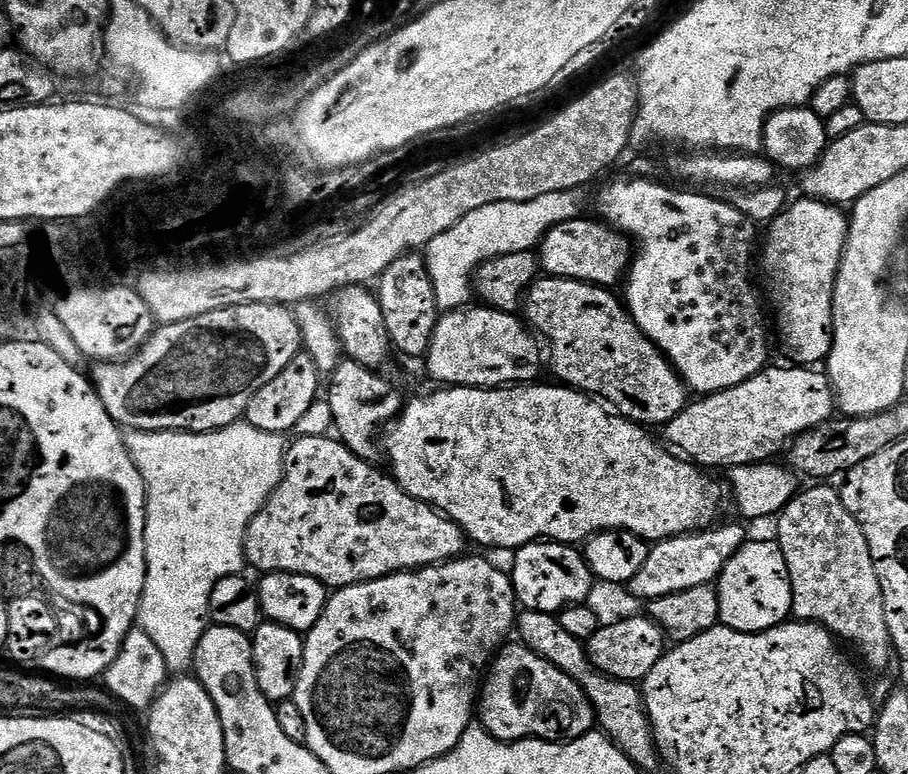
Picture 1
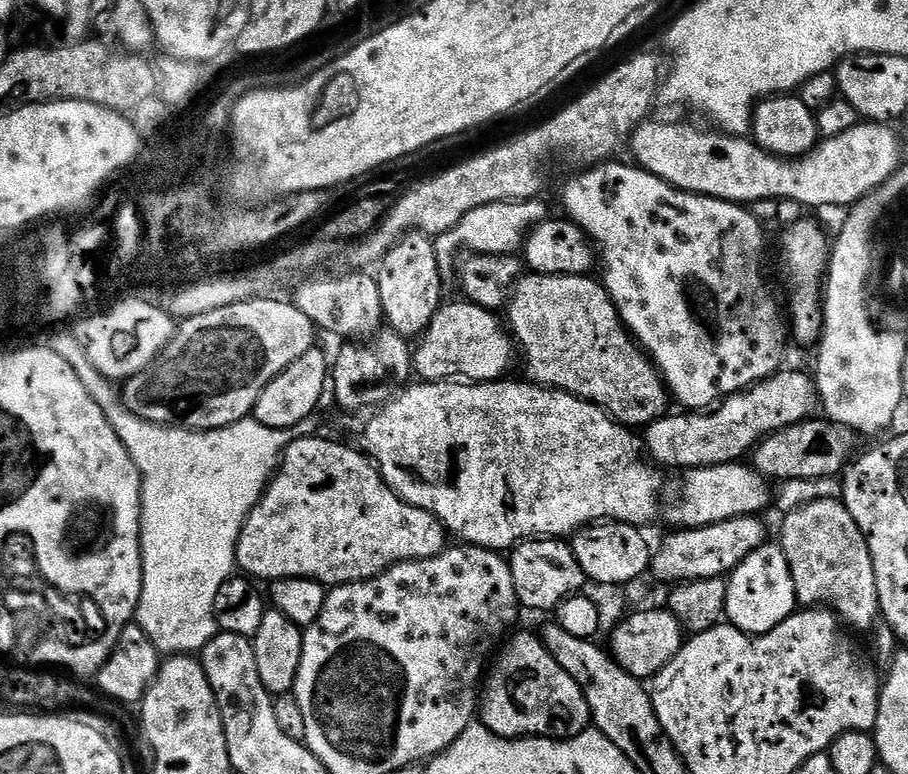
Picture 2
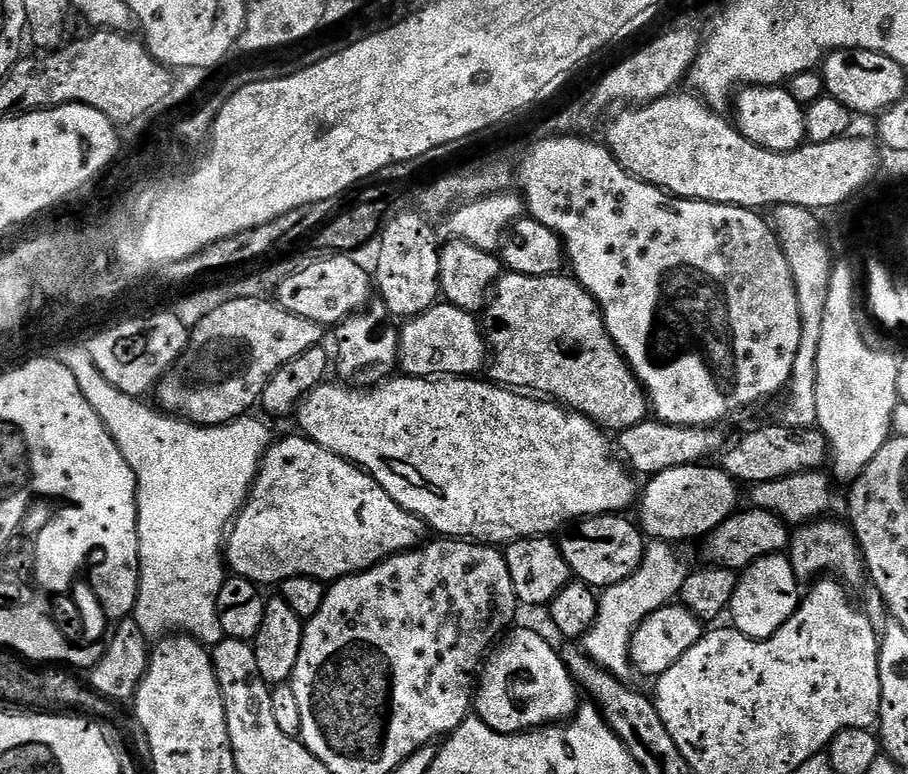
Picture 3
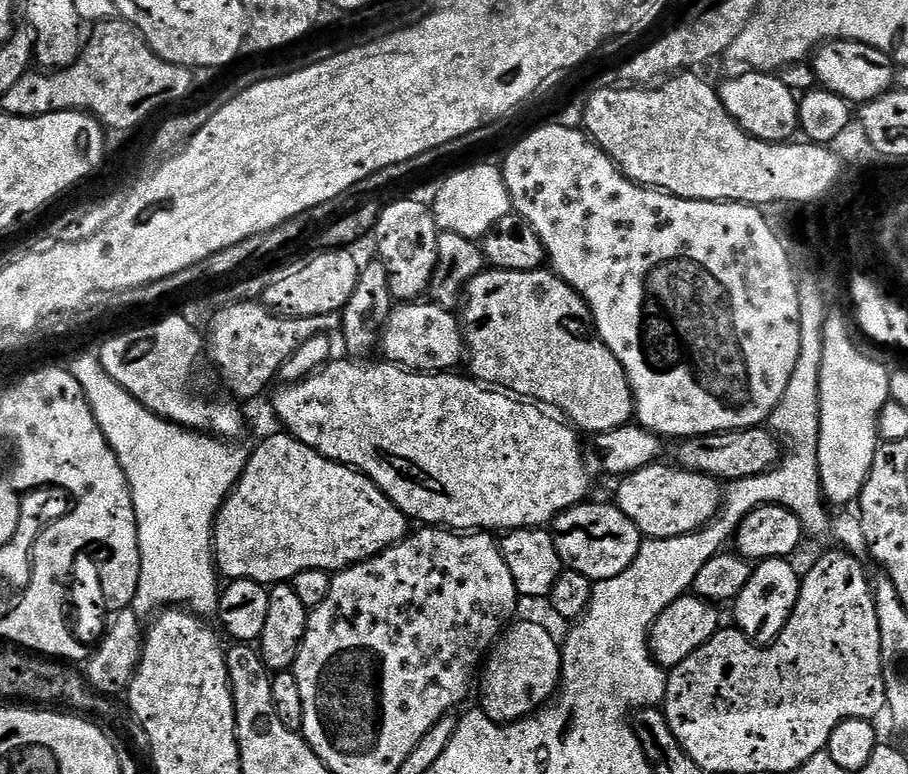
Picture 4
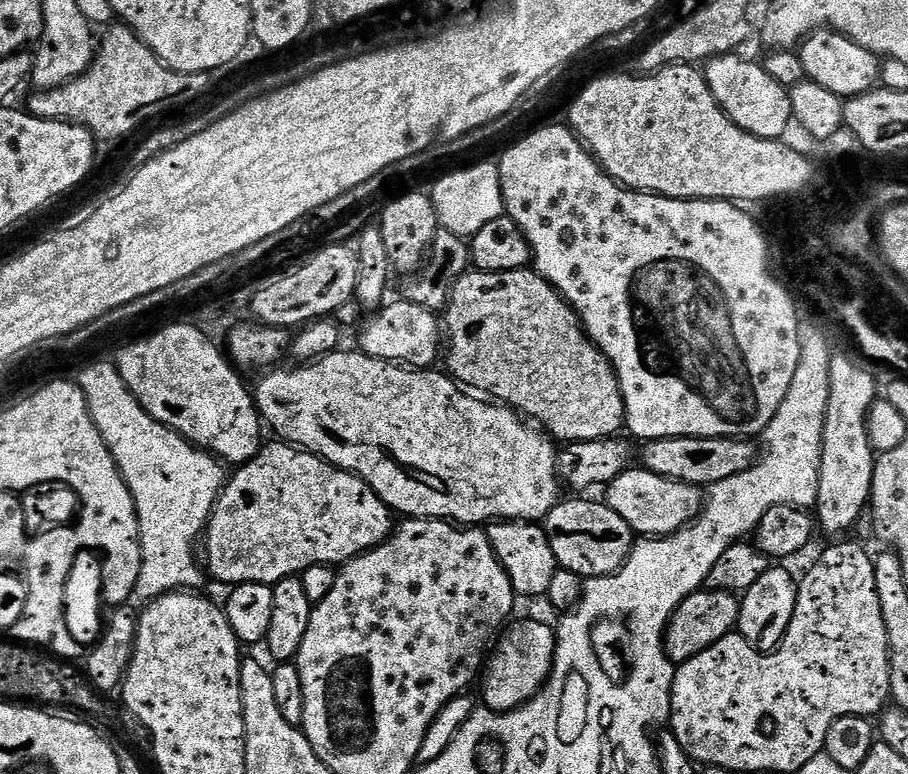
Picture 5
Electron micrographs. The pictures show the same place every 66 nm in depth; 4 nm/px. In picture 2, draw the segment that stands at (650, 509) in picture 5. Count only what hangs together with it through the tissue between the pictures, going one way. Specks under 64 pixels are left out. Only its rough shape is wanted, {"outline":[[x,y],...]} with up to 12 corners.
{"outline":[[744,462],[689,468],[662,496],[676,530],[755,516],[773,485]]}

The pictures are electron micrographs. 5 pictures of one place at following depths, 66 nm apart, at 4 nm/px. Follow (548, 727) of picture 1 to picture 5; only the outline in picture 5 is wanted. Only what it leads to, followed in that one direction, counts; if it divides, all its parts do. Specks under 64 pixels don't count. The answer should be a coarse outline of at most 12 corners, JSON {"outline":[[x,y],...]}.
{"outline":[[509,623],[482,669],[483,707],[513,712],[552,673],[556,630]]}

